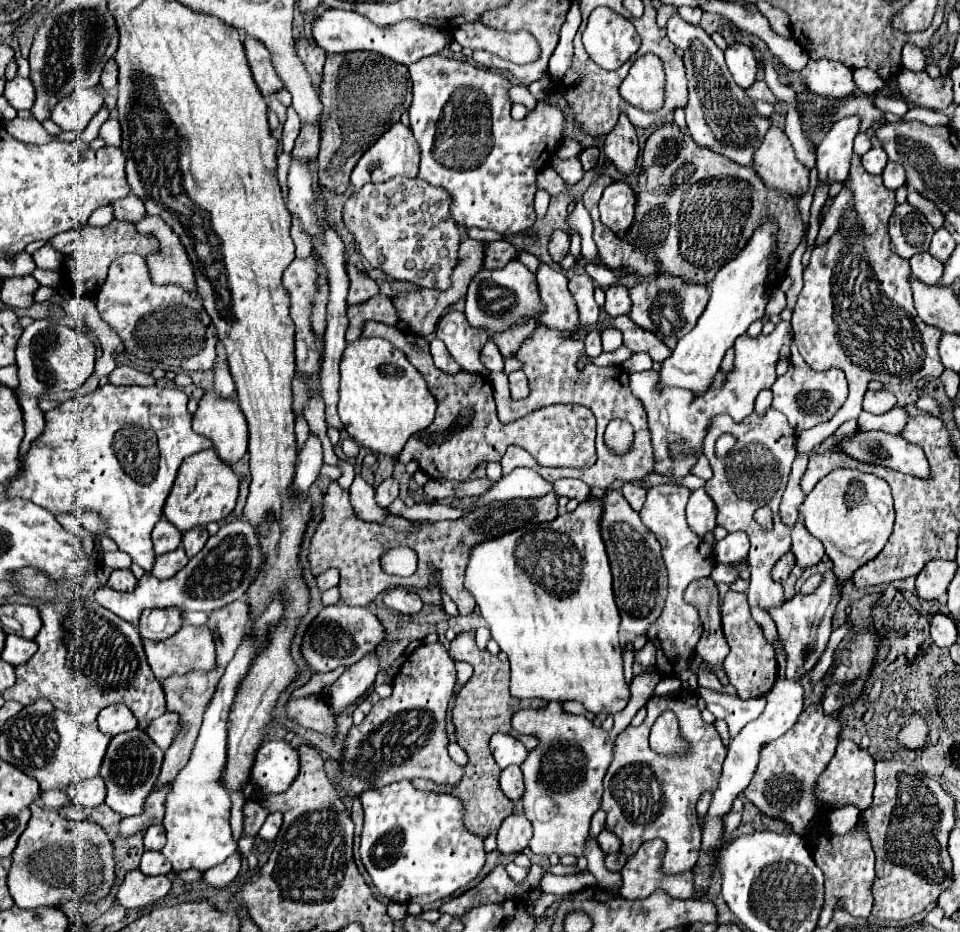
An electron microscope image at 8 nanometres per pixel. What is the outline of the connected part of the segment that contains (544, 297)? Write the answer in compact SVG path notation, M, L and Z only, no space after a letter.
M539 263L537 285L539 285L539 299L545 307L537 315L537 321L553 329L575 331L579 327L577 307L567 289L567 277L549 267L547 263Z

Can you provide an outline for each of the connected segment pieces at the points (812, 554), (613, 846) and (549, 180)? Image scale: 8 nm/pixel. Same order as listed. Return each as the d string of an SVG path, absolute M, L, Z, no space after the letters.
M801 521L795 523L793 531L791 531L791 537L793 537L793 547L791 551L795 553L797 557L797 565L801 567L809 567L809 565L817 565L821 561L821 557L825 555L823 551L823 543L819 543L819 539L815 539L805 527Z
M603 829L599 835L597 835L597 841L599 841L599 847L605 851L605 853L619 853L621 851L621 839L611 833L609 829Z
M545 167L537 177L537 187L549 191L549 195L559 195L567 189L567 183L557 175L553 167Z

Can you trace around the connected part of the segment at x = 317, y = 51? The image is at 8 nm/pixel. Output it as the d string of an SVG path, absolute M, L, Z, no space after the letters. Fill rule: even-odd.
M307 39L297 41L297 55L303 61L313 87L317 93L321 93L321 75L323 75L323 63L325 63L325 51L317 45L311 45Z

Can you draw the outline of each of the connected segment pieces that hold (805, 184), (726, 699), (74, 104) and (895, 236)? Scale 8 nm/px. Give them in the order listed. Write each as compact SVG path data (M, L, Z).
M771 127L767 131L761 147L753 155L753 169L767 189L775 189L775 191L787 193L791 197L797 197L799 191L803 195L809 191L809 169L797 159L793 145L789 143L787 135L779 127Z
M701 689L701 697L705 699L707 709L715 717L727 721L730 741L741 731L743 725L757 719L757 715L765 709L765 697L743 701L737 695L715 693L715 691L709 691L709 689Z
M83 89L61 99L51 111L51 119L63 131L83 131L91 117L101 109L103 97L95 89Z
M909 203L897 205L889 219L889 237L895 245L895 253L903 259L927 251L933 233L935 229L927 223L927 217L921 211L915 211Z

